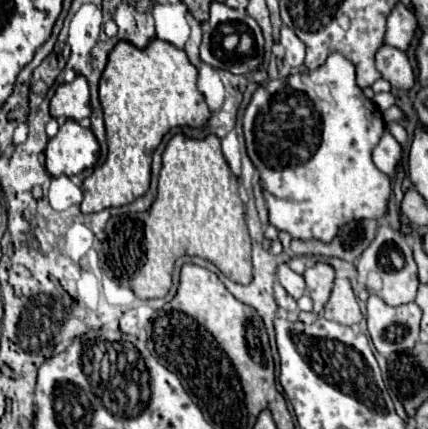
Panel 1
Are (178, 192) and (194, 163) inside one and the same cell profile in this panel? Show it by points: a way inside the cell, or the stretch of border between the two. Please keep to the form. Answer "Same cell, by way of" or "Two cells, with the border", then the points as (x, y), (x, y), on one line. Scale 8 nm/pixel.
Same cell, by way of (189, 182)

